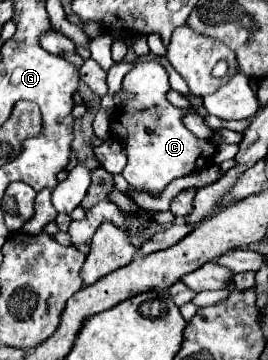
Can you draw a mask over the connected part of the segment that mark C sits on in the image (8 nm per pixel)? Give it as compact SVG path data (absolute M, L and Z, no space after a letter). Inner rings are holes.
M143 59L135 63L123 79L123 89L133 93L133 97L115 109L111 117L111 131L127 147L129 161L123 169L123 177L131 189L161 193L173 179L185 177L211 163L215 143L211 143L211 139L197 139L181 123L181 117L191 109L179 109L167 101L165 95L169 91L169 75L159 61ZM145 129L153 129L153 135L149 135Z

